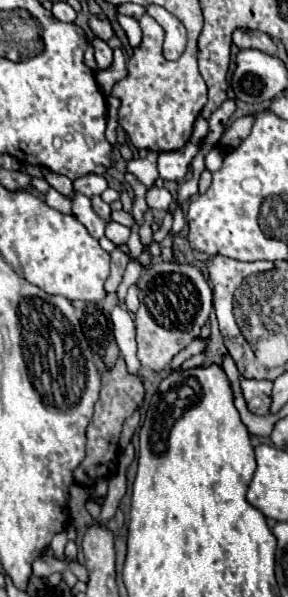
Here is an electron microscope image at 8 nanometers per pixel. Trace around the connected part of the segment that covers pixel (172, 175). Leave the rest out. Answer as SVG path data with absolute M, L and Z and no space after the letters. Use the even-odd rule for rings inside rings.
M188 142L182 150L176 152L162 152L158 158L158 172L162 180L172 180L172 182L184 182L188 174L188 164L194 158L201 146Z

